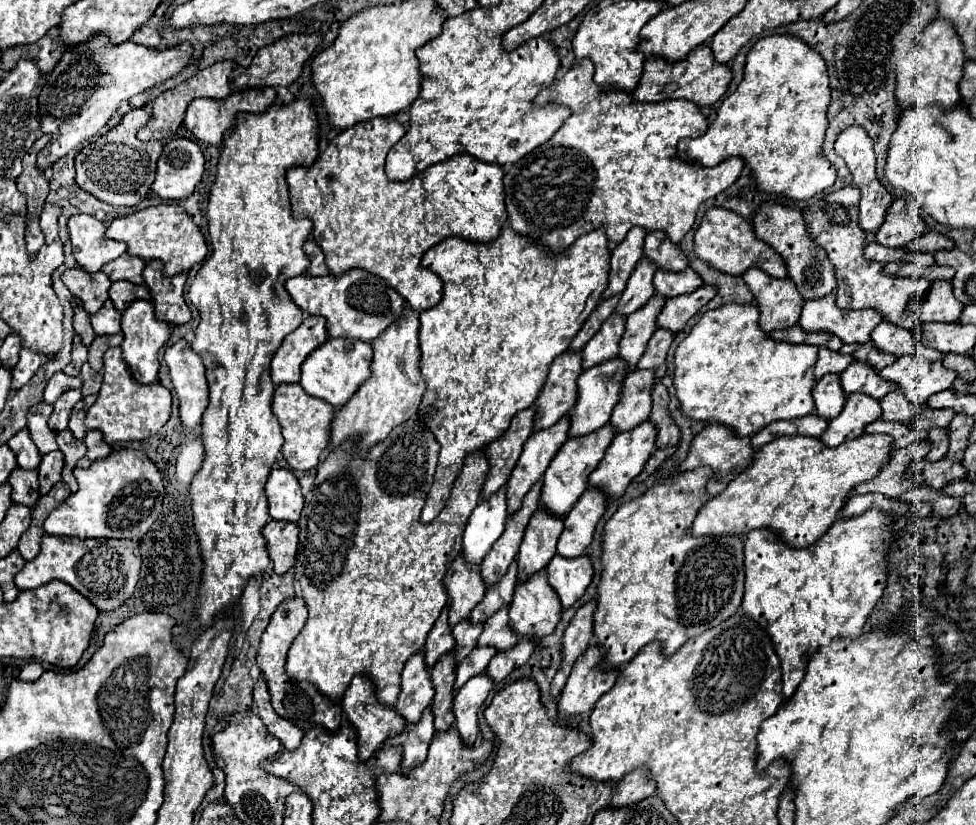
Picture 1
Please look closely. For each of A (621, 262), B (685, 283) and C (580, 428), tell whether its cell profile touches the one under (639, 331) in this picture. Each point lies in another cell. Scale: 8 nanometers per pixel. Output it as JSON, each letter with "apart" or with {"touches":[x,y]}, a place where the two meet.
{"A":"apart","B":{"touches":[661,296]},"C":{"touches":[624,361]}}

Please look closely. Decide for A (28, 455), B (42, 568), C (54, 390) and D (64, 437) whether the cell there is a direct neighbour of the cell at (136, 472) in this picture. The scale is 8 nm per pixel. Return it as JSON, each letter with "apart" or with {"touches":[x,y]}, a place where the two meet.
{"A":"apart","B":{"touches":[91,538]},"C":"apart","D":{"touches":[75,480]}}

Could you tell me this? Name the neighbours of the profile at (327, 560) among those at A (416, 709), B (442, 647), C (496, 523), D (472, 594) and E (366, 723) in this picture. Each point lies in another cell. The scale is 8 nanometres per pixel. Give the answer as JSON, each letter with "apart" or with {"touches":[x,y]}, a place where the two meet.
{"A":{"touches":[401,673]},"B":{"touches":[431,629]},"C":{"touches":[464,527]},"D":{"touches":[443,585]},"E":{"touches":[371,684]}}

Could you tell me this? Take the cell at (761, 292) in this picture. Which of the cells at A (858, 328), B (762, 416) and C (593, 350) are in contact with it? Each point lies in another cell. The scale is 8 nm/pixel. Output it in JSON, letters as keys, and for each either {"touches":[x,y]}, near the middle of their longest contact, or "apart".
{"A":{"touches":[800,312]},"B":{"touches":[758,319]},"C":"apart"}

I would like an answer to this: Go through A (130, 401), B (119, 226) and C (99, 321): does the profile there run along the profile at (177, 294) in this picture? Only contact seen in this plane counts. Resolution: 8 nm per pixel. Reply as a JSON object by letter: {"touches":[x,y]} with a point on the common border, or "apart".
{"A":"apart","B":{"touches":[163,268]},"C":"apart"}

